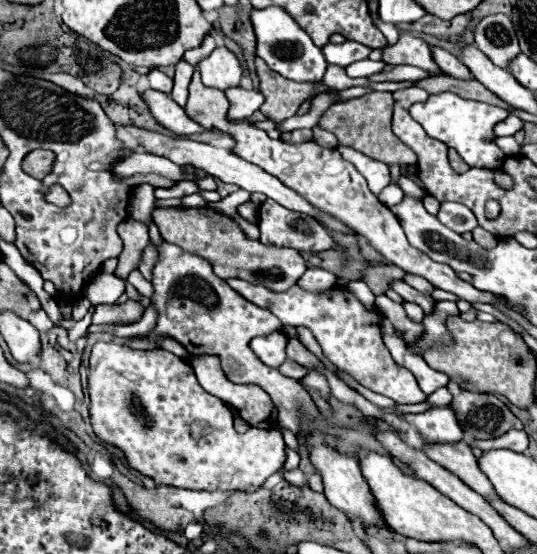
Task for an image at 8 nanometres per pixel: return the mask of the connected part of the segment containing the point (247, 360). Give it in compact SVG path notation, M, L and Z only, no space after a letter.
M164 242L160 248L160 260L154 266L154 306L158 308L158 324L148 334L166 334L176 338L192 356L200 354L216 354L222 360L222 368L226 376L236 384L258 384L262 386L274 406L278 408L278 424L284 430L294 434L302 432L302 420L320 420L320 410L314 404L312 396L306 388L292 378L282 376L278 370L266 366L256 354L252 354L250 340L254 336L266 336L282 328L280 320L264 308L248 302L236 290L232 290L224 280L220 280L210 264L196 256L180 250L174 244Z

